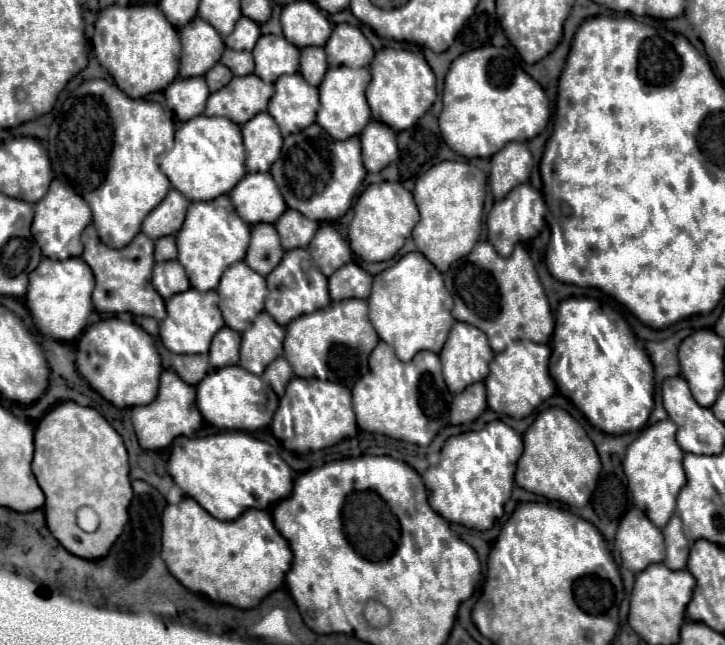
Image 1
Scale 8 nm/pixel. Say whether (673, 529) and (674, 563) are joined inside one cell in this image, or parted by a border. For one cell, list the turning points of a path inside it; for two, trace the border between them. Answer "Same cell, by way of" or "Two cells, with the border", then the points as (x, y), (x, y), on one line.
Same cell, by way of (672, 546)

